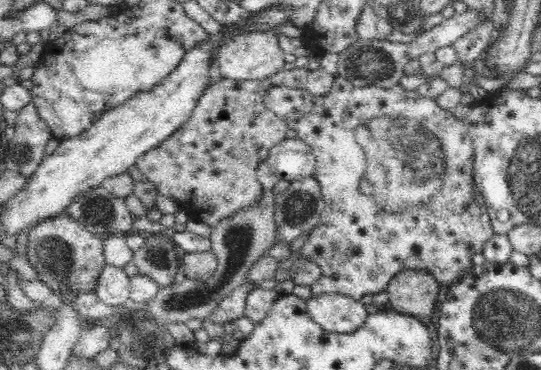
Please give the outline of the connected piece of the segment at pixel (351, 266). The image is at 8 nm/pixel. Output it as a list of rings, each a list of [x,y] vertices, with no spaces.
[[[340,77],[324,95],[314,96],[306,88],[274,86],[266,92],[263,102],[296,131],[316,159],[313,176],[321,187],[325,208],[318,226],[309,231],[299,250],[321,270],[320,278],[310,286],[312,295],[336,293],[359,300],[366,294],[386,291],[390,281],[404,269],[427,270],[440,285],[454,284],[474,267],[472,256],[483,252],[484,244],[495,232],[486,205],[474,201],[472,137],[462,118],[441,108],[436,99],[406,90],[400,84],[390,88],[352,87]]]

